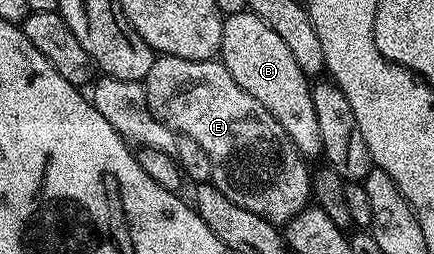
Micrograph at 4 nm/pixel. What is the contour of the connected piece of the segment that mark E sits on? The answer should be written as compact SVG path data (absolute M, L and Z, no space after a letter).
M160 55L157 56L155 63L150 67L150 71L144 76L142 84L148 95L149 110L153 116L162 124L168 126L173 133L177 135L182 133L190 135L190 139L194 139L204 148L206 155L210 155L210 163L212 164L211 183L216 185L218 191L226 195L226 198L232 200L238 207L245 208L246 211L254 211L260 217L267 217L268 220L277 227L287 226L288 223L295 220L301 212L309 208L310 166L308 167L307 163L304 162L307 161L305 154L300 152L300 148L290 139L290 135L286 135L282 123L278 123L278 119L274 119L274 115L270 115L270 111L266 111L266 107L262 107L262 103L258 103L258 99L254 99L254 95L242 91L242 87L238 87L238 83L234 83L234 79L230 75L227 67L224 66L223 61L219 59L191 61L190 59L178 59L177 57Z

